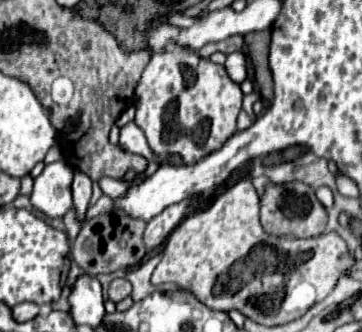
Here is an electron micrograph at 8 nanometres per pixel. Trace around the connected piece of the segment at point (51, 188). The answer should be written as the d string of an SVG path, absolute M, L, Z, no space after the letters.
M66 160L46 164L44 172L34 180L32 206L48 218L64 218L72 208L72 176L74 168Z

